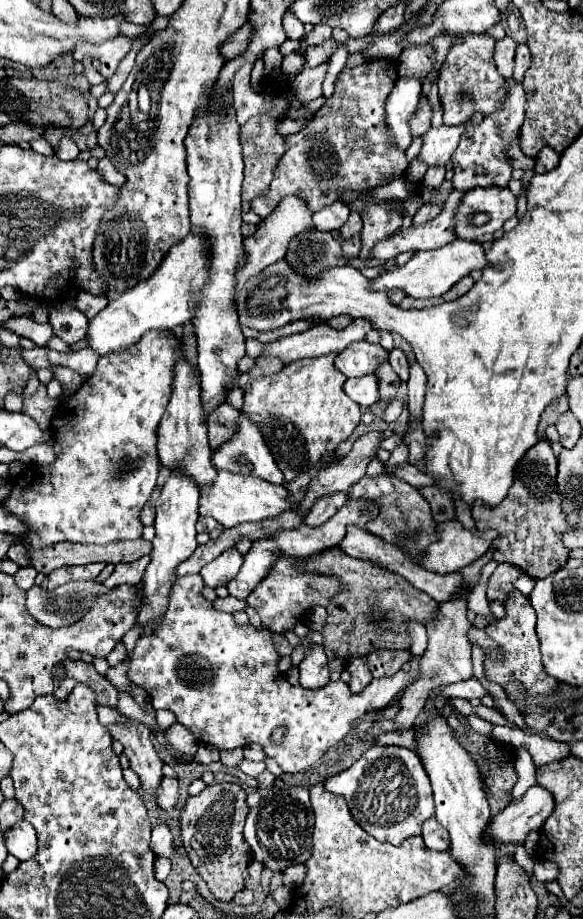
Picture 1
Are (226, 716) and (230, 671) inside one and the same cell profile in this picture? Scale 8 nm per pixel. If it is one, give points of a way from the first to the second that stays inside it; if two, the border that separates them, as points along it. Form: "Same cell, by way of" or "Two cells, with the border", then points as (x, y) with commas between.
Same cell, by way of (232, 694)

